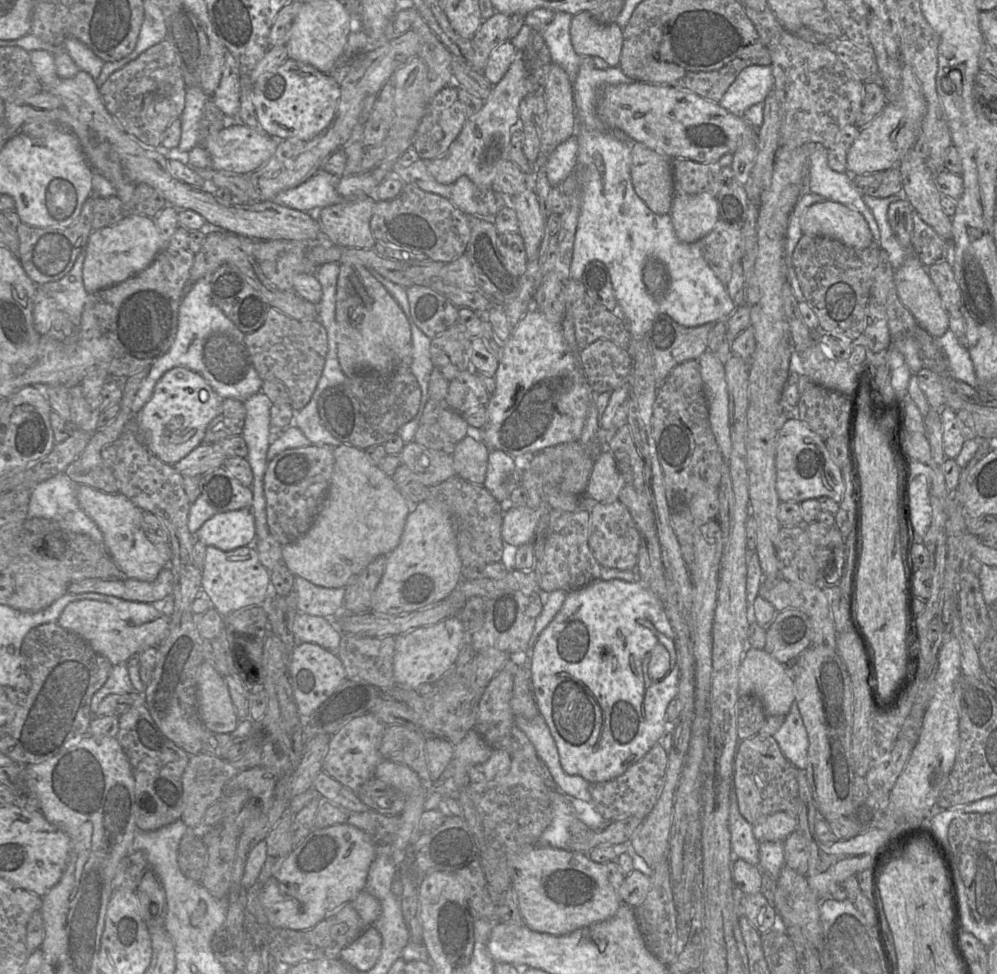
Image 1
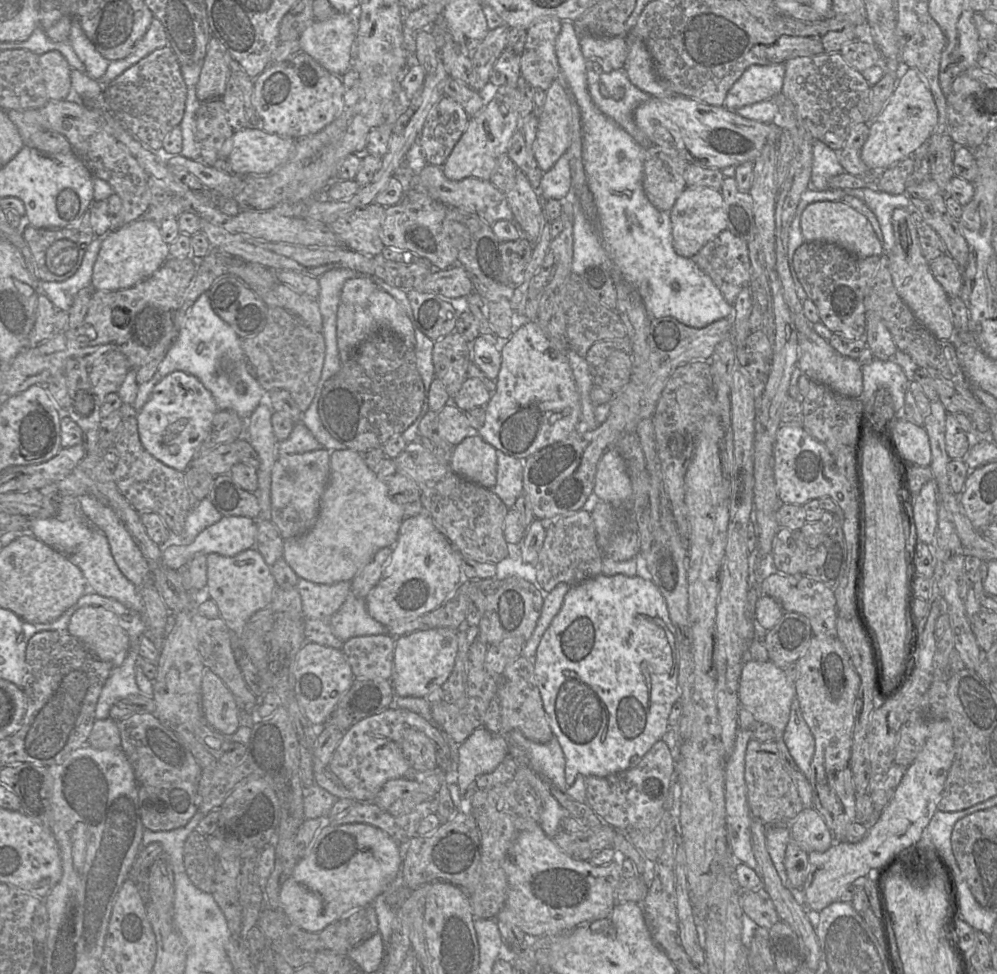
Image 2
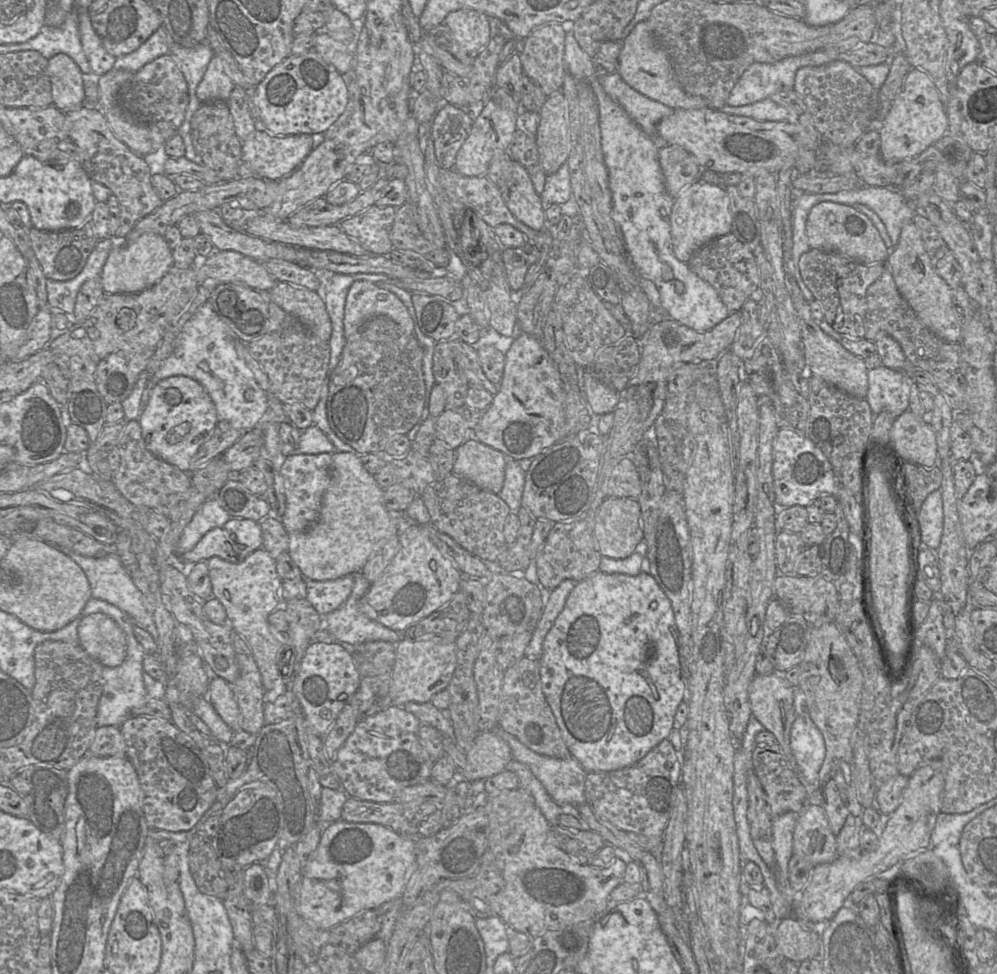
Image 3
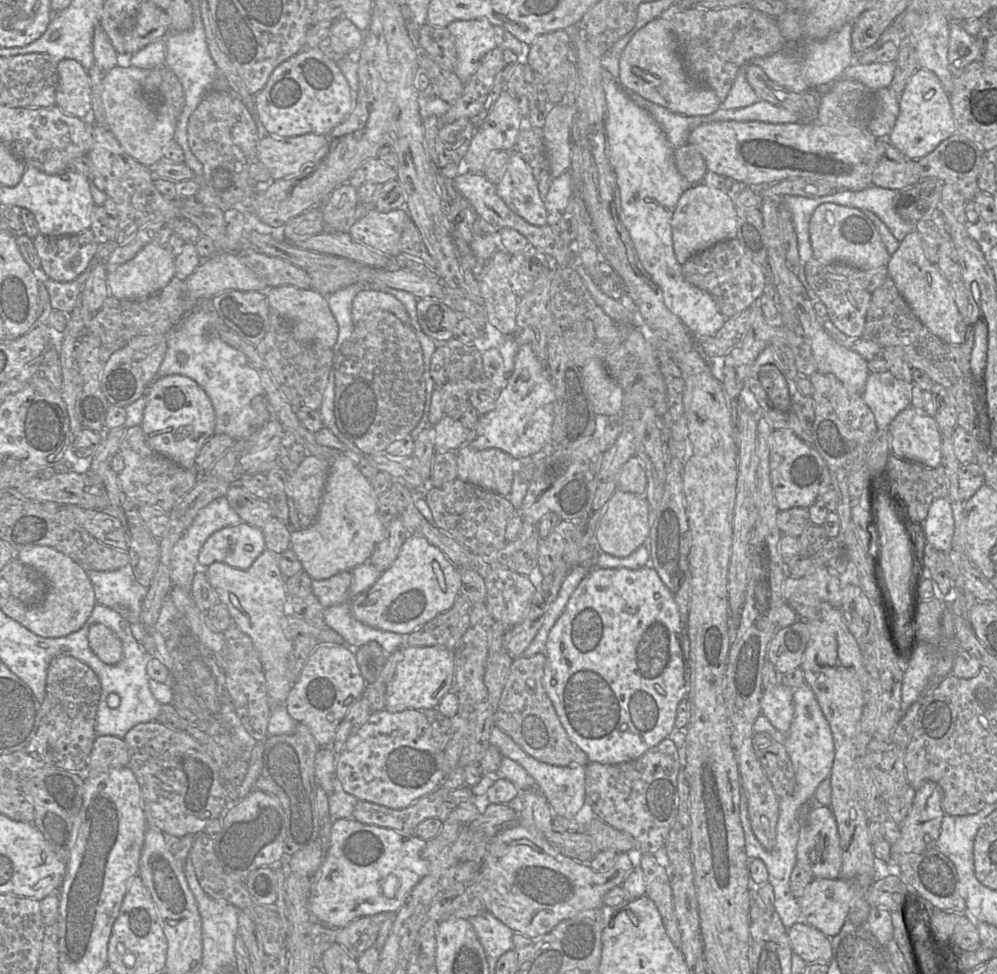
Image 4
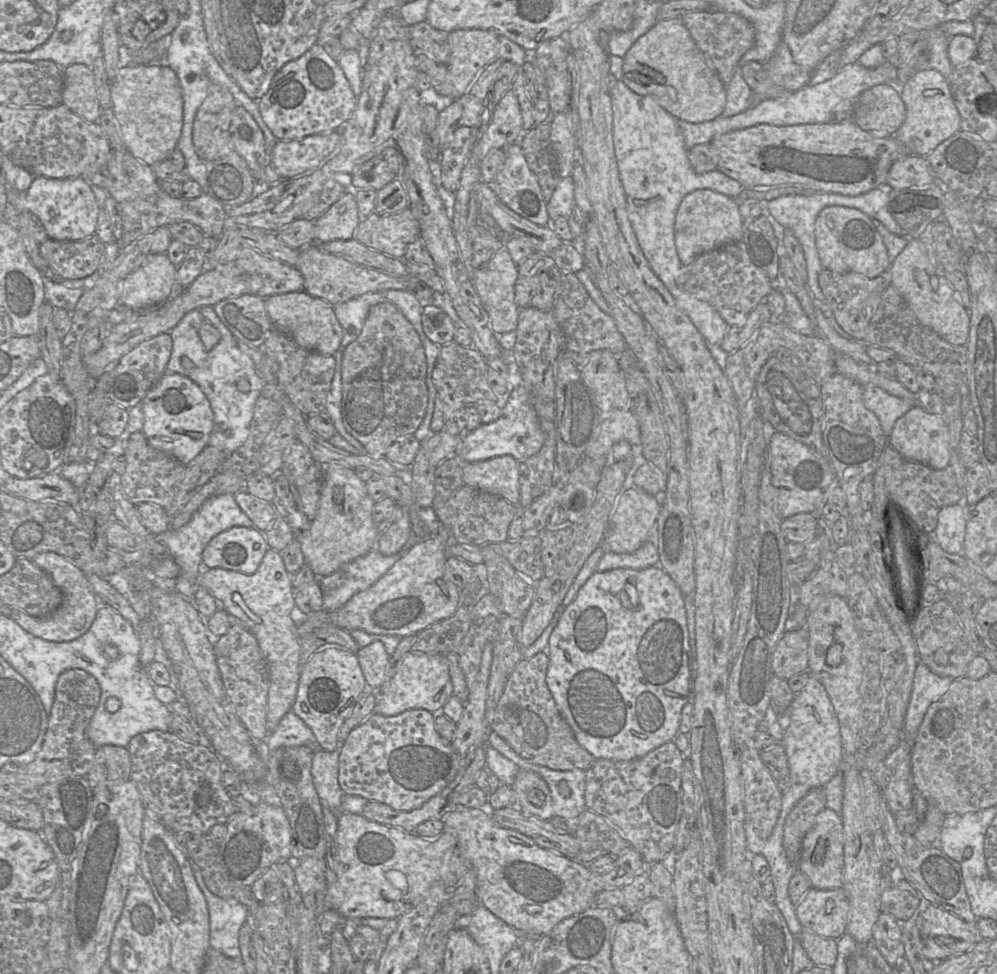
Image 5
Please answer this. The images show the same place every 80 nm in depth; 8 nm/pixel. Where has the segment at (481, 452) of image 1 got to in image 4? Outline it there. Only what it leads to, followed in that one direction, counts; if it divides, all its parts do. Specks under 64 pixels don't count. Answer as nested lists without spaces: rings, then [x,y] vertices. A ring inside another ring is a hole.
[[[464,445],[456,452],[456,460],[457,475],[462,481],[505,498],[509,495],[515,473],[514,458],[509,454]]]

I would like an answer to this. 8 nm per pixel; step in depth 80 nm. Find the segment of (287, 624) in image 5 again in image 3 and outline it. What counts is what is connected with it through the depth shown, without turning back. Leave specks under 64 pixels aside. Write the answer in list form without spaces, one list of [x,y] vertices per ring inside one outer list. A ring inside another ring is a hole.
[[[260,548],[248,555],[241,563],[234,564],[219,557],[207,561],[212,586],[212,597],[224,607],[228,624],[249,645],[267,692],[271,691],[279,676],[278,656],[284,645],[274,636],[268,623],[269,614],[282,602],[283,580],[276,570],[276,560]]]

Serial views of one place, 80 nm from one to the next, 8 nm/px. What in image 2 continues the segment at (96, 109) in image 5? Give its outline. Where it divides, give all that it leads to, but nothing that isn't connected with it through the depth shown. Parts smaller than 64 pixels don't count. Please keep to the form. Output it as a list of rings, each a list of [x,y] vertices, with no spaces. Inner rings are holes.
[[[49,51],[39,56],[39,65],[49,100],[58,101],[73,97],[71,67],[58,51]]]

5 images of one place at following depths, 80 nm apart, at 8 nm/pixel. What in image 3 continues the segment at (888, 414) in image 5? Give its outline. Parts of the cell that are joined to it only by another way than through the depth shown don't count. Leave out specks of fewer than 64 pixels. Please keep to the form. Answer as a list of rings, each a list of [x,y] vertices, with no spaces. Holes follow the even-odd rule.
[[[880,366],[868,370],[868,390],[864,397],[870,406],[873,415],[881,412],[889,413],[893,418],[908,410],[911,379],[904,371],[894,370],[885,366]]]

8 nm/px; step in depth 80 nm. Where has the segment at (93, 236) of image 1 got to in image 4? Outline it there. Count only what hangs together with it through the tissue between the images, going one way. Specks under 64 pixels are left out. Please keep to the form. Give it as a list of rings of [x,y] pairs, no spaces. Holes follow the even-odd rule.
[[[149,243],[131,260],[117,267],[107,275],[109,294],[118,299],[140,300],[163,289],[175,276],[174,257],[165,247]]]

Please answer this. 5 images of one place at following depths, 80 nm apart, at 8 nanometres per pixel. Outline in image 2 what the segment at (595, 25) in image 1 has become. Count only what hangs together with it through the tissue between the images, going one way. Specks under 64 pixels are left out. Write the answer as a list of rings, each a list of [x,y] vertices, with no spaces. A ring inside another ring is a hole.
[[[582,35],[579,37],[579,44],[586,59],[598,56],[609,62],[613,69],[623,68],[627,56],[625,36],[599,37]]]

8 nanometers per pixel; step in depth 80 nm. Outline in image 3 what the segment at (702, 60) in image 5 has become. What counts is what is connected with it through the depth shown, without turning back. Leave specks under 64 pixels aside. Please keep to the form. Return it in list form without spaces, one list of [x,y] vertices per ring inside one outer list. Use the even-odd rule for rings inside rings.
[[[647,20],[636,24],[629,35],[622,40],[617,67],[617,72],[630,87],[665,106],[685,110],[709,107],[704,98],[689,95],[683,90],[675,76],[668,55],[657,43]]]

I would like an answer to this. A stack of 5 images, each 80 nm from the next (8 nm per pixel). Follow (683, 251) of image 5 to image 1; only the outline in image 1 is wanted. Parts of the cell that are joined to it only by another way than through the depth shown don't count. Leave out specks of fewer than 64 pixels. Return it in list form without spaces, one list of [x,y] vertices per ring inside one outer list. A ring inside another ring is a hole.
[[[709,193],[675,195],[669,215],[676,236],[683,243],[698,242],[719,221],[716,198]]]

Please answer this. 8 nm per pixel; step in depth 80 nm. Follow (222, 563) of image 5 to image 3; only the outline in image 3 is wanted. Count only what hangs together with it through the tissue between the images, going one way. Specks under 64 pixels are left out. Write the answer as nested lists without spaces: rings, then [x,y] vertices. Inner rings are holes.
[[[231,518],[224,525],[207,532],[192,550],[182,554],[179,559],[184,565],[207,562],[212,557],[238,564],[260,548],[260,523],[250,519]]]

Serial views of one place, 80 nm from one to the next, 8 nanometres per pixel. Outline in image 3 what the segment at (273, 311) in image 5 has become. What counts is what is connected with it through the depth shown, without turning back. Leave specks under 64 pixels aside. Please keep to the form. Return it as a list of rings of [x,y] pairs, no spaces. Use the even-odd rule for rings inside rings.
[[[277,282],[268,293],[269,301],[297,318],[313,335],[329,342],[332,324],[324,301],[316,291]]]

